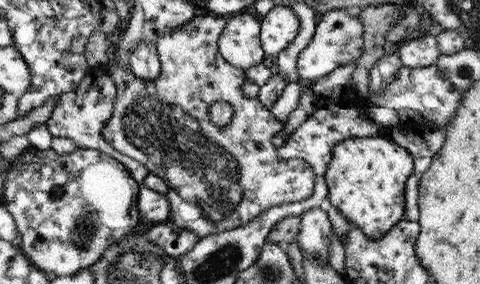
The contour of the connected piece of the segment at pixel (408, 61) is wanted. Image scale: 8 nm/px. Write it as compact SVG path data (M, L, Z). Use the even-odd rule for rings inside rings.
M426 34L414 35L399 43L395 53L400 57L404 67L424 68L436 64L440 58L439 41L436 36Z

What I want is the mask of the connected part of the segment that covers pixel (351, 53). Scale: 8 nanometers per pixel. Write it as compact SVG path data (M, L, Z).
M332 9L321 14L320 22L312 40L302 49L297 58L299 78L315 81L317 78L330 74L336 67L344 63L354 63L360 58L364 44L364 24L360 14L352 15L345 9Z

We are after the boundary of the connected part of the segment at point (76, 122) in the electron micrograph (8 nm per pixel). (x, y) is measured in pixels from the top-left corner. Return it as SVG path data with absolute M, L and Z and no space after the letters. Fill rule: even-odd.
M92 67L88 70L88 73L83 76L78 88L75 88L72 92L55 96L55 108L50 118L45 122L46 129L50 132L52 137L71 139L72 142L76 143L78 148L99 150L100 152L104 152L104 154L108 154L108 156L115 157L120 163L126 165L132 177L139 181L139 185L142 186L144 178L146 178L149 173L148 167L118 152L102 137L102 130L105 128L104 126L106 126L105 122L108 122L110 116L112 116L116 95L117 86L106 69L102 67Z

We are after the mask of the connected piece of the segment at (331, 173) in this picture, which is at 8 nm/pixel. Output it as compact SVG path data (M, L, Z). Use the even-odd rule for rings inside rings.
M380 136L364 138L354 137L339 142L334 148L330 166L327 168L327 187L329 190L327 202L334 205L340 214L354 227L363 229L363 232L372 240L382 238L400 220L404 218L404 197L406 196L408 176L415 170L414 157L391 140Z

